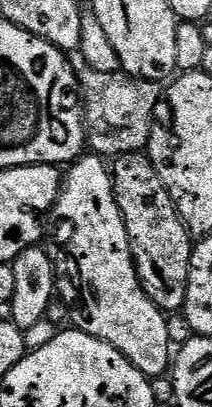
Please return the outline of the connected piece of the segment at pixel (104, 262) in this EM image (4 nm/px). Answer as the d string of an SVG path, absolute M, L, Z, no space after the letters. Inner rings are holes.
M82 155L68 166L67 172L64 174L61 183L61 192L57 194L57 203L55 206L56 212L61 212L63 216L69 217L69 221L73 224L73 234L69 237L69 257L73 262L69 265L70 277L64 278L63 284L59 289L60 300L63 301L68 309L68 320L72 322L76 328L82 329L87 335L97 337L100 341L105 341L111 347L115 347L122 355L130 361L130 363L140 371L145 377L156 379L170 372L171 369L171 349L169 353L169 325L166 314L158 309L155 303L151 303L151 299L143 291L141 280L137 278L137 268L133 266L133 252L129 246L129 236L127 235L127 227L125 226L125 219L121 216L117 200L113 194L113 178L111 176L111 169L108 164L100 156L97 155Z

